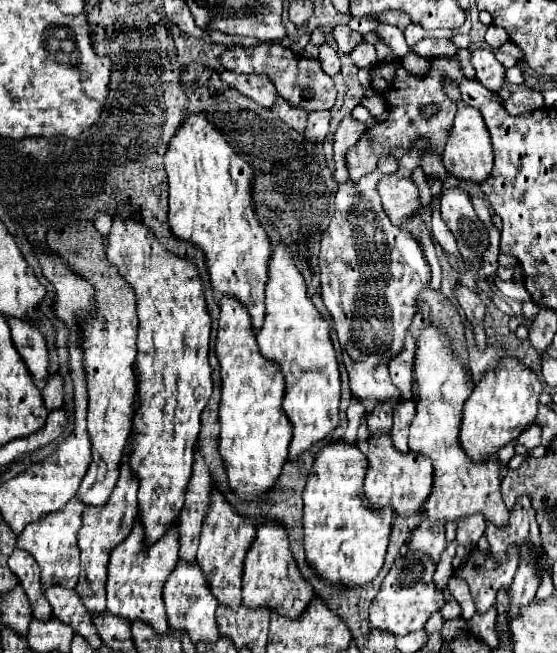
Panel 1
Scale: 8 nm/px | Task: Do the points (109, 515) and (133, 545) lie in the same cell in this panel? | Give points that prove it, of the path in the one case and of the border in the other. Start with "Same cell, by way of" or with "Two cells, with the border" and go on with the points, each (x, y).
Two cells, with the border (106, 612), (106, 580), (110, 554), (113, 552), (113, 549), (119, 546), (119, 543), (125, 541), (136, 524)

